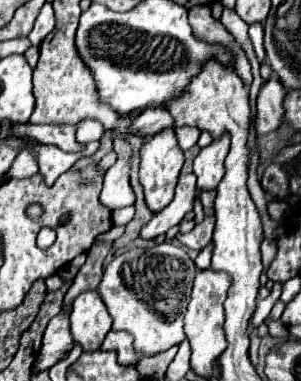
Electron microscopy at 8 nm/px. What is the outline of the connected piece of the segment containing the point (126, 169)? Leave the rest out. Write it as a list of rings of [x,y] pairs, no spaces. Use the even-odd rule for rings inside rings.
[[[114,136],[114,152],[118,158],[104,176],[104,188],[99,197],[102,204],[111,210],[132,206],[135,203],[134,190],[130,186],[132,148],[120,136]]]

